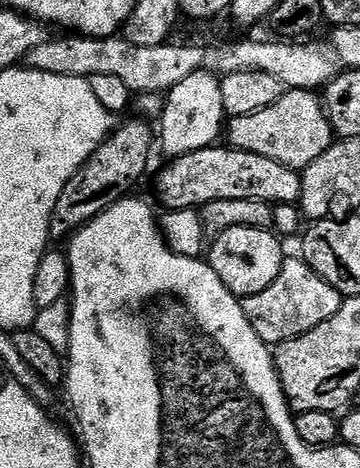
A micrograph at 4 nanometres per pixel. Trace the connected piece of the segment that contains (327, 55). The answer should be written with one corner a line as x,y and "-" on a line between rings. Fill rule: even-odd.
60,34
57,40
46,38
34,50
24,56
23,67
33,68
42,74
62,74
66,78
90,78
94,74
115,74
130,86
133,94
155,92
166,94
178,82
190,78
190,74
207,71
223,78
239,72
261,72
270,74
275,80
289,88
320,90
338,74
335,52
327,43
277,42
272,40
238,40
234,44
222,44
207,52
192,44
176,45
176,42
158,46
134,46
123,35
81,36

